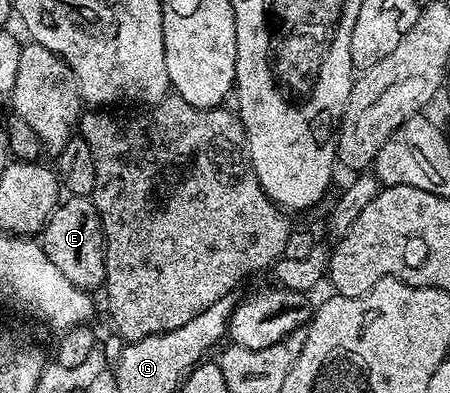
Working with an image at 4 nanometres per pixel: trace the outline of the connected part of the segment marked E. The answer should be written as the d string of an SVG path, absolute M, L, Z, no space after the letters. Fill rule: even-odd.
M68 196L60 200L55 210L51 212L51 218L43 226L41 244L49 263L55 264L79 289L95 291L105 282L105 251L103 250L103 228L101 219L97 215L97 207L91 201L90 196Z

